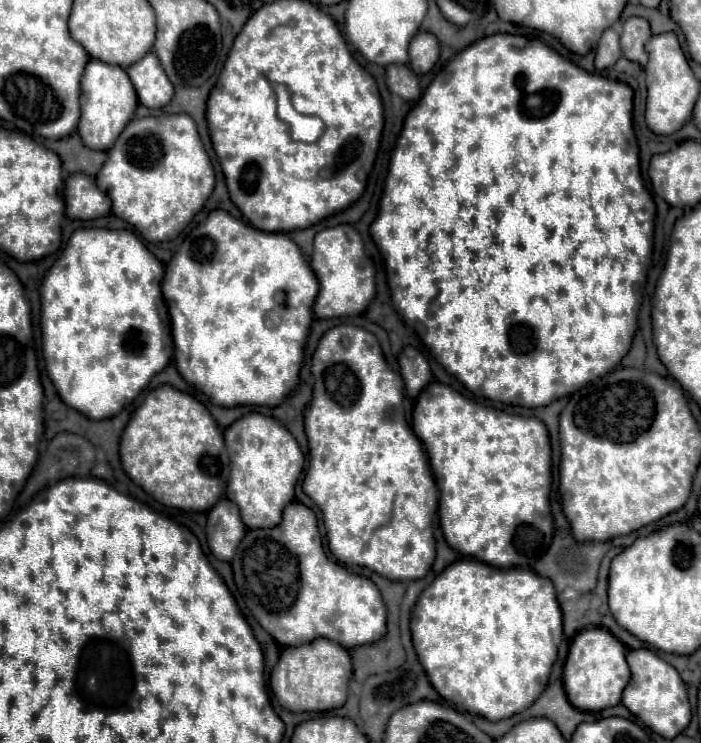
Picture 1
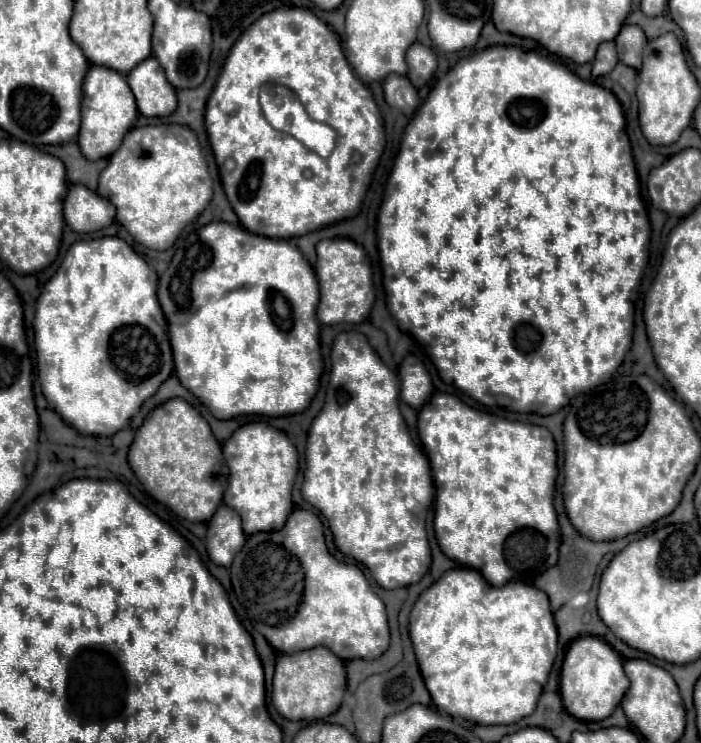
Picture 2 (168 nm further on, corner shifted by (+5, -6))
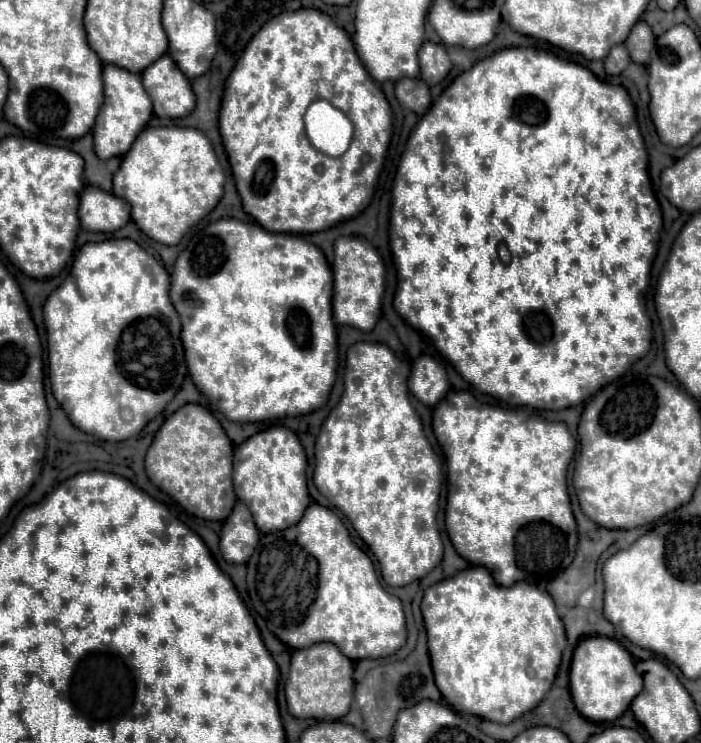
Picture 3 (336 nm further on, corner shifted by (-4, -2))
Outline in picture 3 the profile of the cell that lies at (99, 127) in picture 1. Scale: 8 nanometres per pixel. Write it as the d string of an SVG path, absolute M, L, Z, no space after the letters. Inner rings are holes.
M115 65L103 67L103 89L104 100L93 127L93 143L95 143L95 153L101 159L111 159L111 157L121 157L129 151L131 143L135 141L139 131L147 125L153 111L151 111L151 99L147 99L139 75L123 67Z

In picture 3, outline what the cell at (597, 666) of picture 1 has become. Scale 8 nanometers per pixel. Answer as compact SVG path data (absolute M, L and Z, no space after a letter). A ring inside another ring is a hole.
M587 637L577 645L571 661L569 689L577 711L591 721L613 721L631 705L633 697L643 689L643 679L635 671L629 651L609 637Z

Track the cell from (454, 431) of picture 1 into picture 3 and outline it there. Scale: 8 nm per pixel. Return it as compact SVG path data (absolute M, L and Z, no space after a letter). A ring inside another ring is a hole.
M451 391L443 403L433 411L433 433L447 459L447 509L445 525L453 547L461 557L473 565L483 565L491 569L493 579L509 587L521 579L515 563L515 535L521 525L533 521L547 521L563 533L577 529L573 525L571 503L567 495L567 467L575 453L575 439L567 431L565 423L551 423L525 412L523 409L501 409L500 406L479 403L469 391Z

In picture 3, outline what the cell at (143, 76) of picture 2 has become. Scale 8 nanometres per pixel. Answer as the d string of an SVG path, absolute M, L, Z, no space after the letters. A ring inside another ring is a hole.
M169 55L159 57L143 73L143 87L151 97L153 111L159 117L185 117L195 107L195 95L189 79L179 71Z

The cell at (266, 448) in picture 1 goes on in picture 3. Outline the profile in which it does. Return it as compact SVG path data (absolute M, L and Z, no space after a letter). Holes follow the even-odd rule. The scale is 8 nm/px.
M273 425L245 439L241 445L235 447L233 465L235 495L239 501L247 503L259 531L283 531L299 523L311 499L305 479L307 457L299 443L299 437L291 429L287 429L285 425Z

